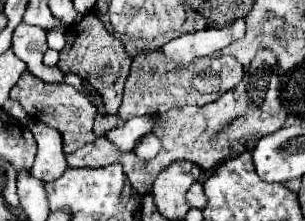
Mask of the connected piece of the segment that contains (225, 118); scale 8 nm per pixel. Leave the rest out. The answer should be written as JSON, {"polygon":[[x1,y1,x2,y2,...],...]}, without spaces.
{"polygon":[[260,49,256,57,252,59,248,71,244,73,244,79,240,81,240,85,224,93,224,97,220,97,218,101,202,105,202,107,170,109,156,117,154,133,162,139,162,151,158,153,158,157,150,161,142,161,142,159,136,159,134,153,122,155,108,139,98,137,96,141,66,155,66,161,70,167,104,167,104,165,120,161,124,165,124,173,134,185,132,189,144,195,152,189,156,175,164,167,168,167,172,161,186,159,200,165,202,169,212,169,216,163,222,163,224,159,228,159,228,155,252,151,264,135,274,133,276,129,284,127,286,119,288,119,288,111,280,97,280,69,278,69,276,53,272,49]]}

